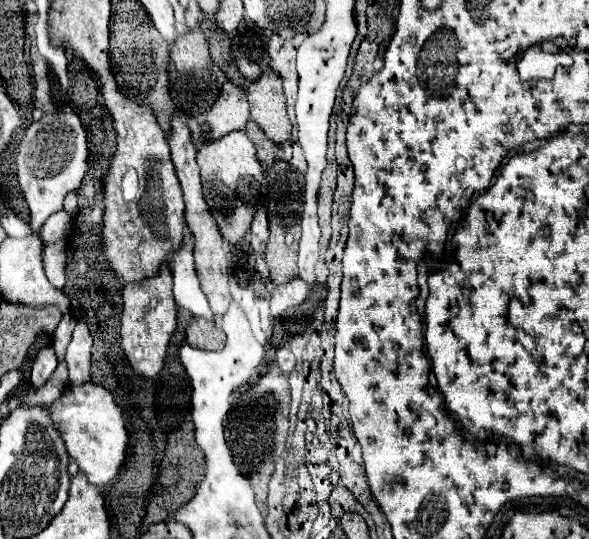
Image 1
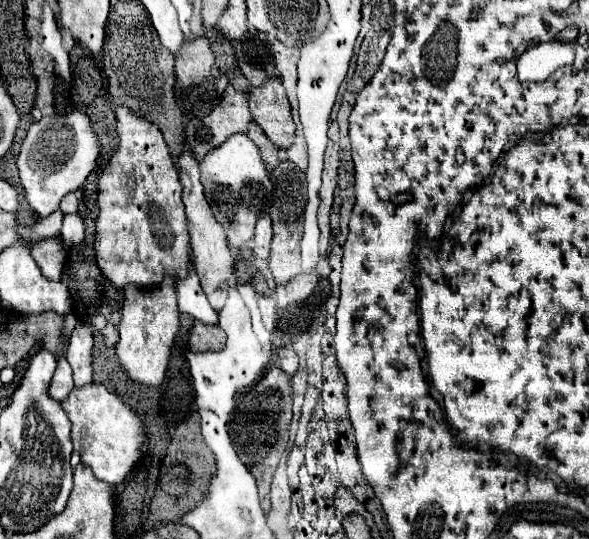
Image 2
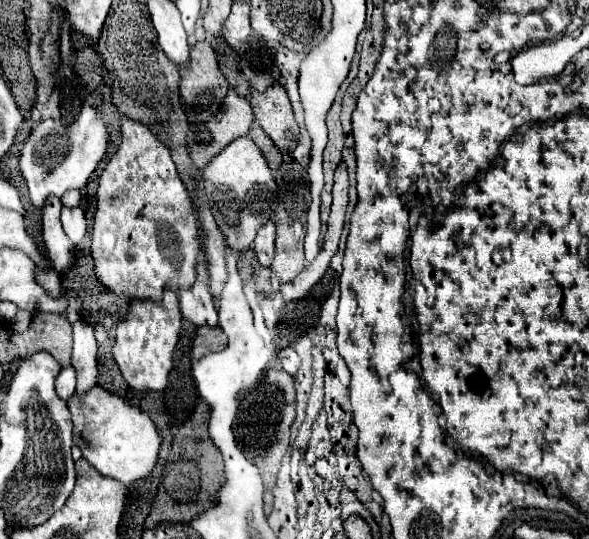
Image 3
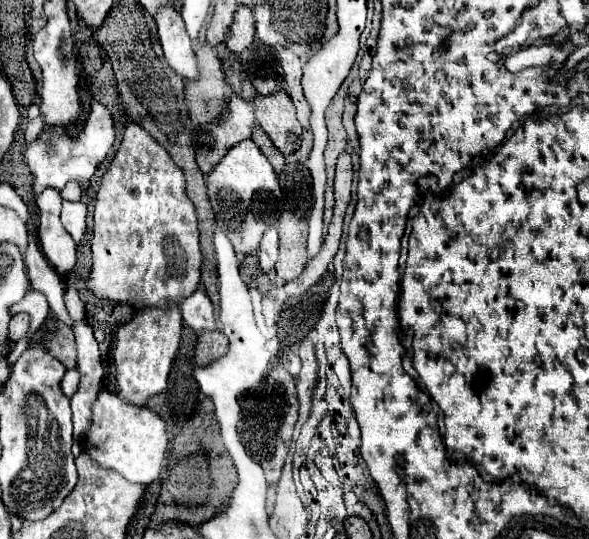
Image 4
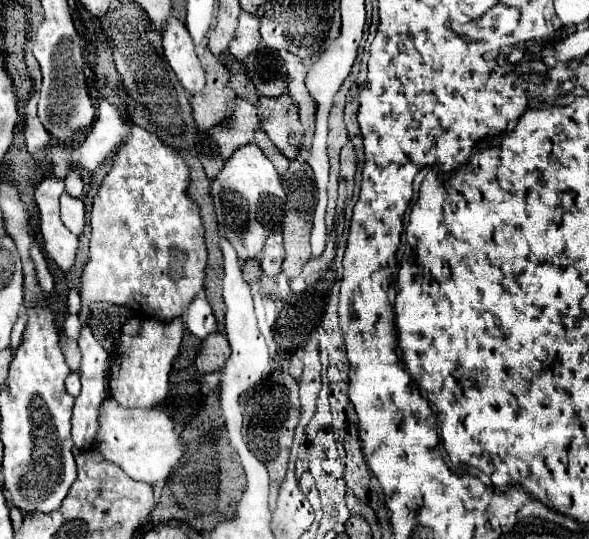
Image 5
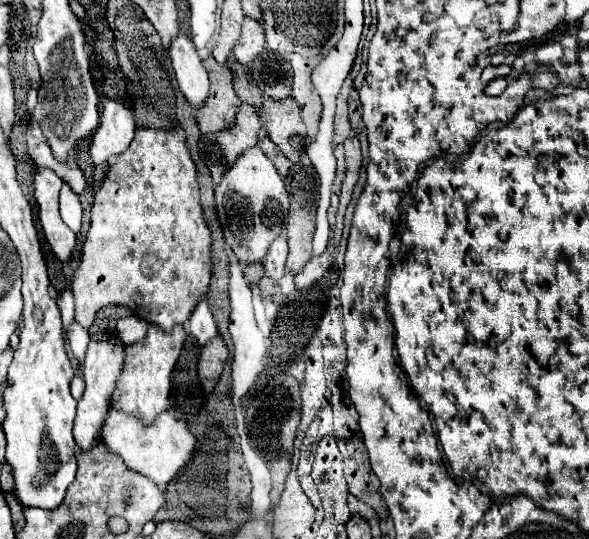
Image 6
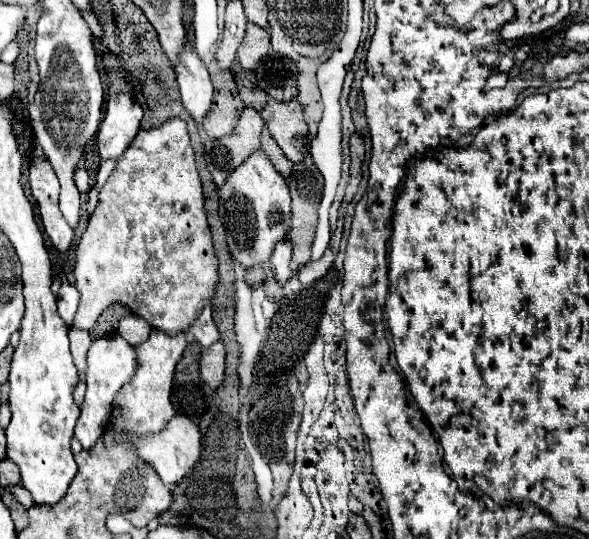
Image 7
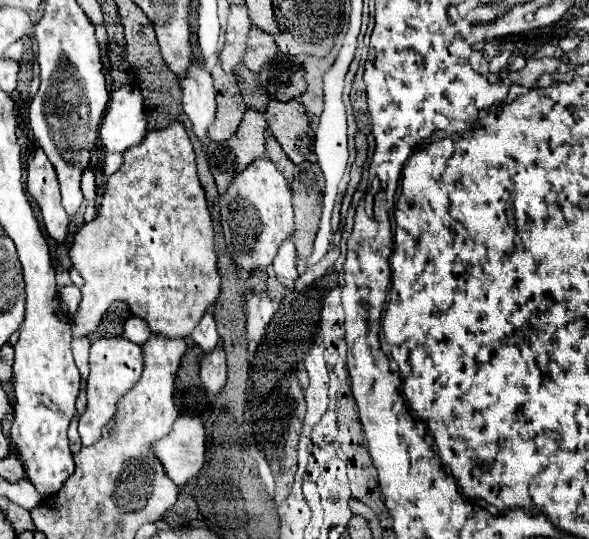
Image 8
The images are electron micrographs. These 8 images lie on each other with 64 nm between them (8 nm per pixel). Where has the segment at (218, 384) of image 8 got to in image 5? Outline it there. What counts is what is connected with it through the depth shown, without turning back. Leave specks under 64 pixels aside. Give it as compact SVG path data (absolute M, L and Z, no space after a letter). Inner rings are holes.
M222 332L210 334L202 342L202 348L196 356L198 374L204 376L204 374L218 372L218 368L222 368L222 364L228 360L228 356L230 356L230 344L228 344L226 336Z

